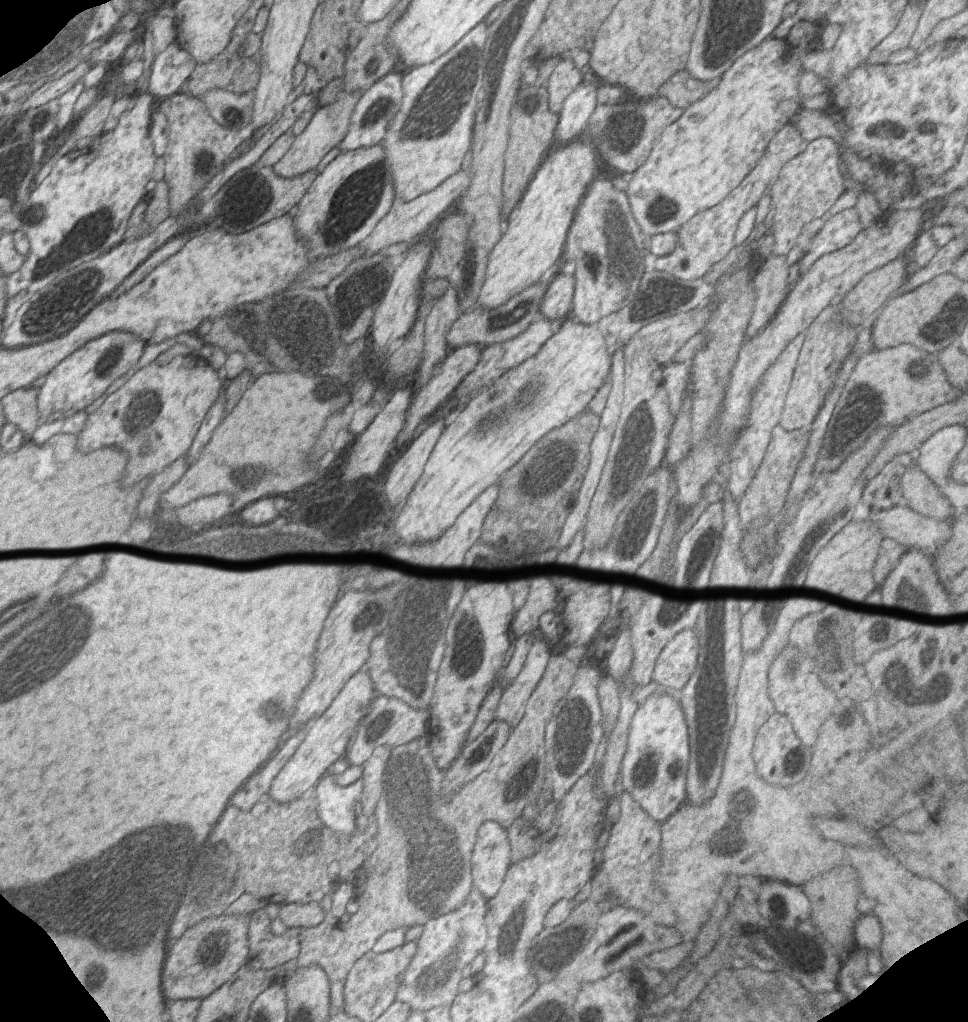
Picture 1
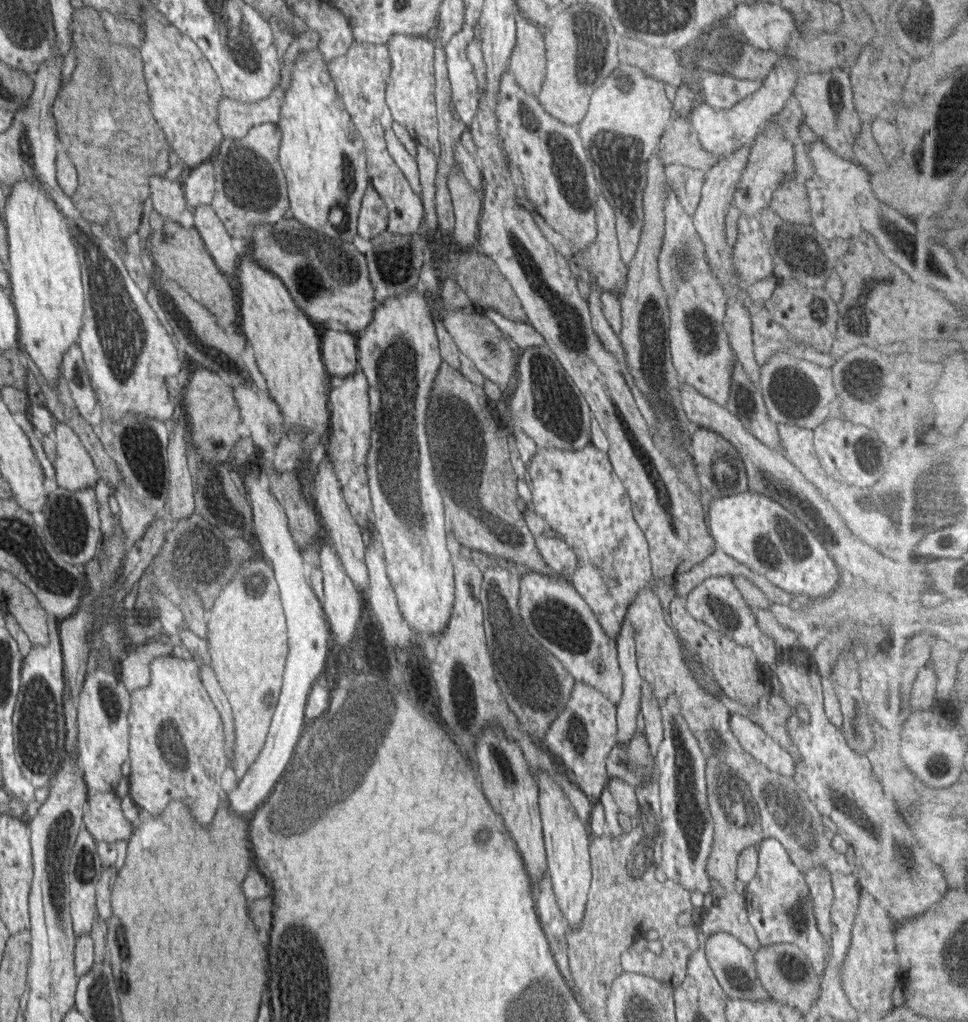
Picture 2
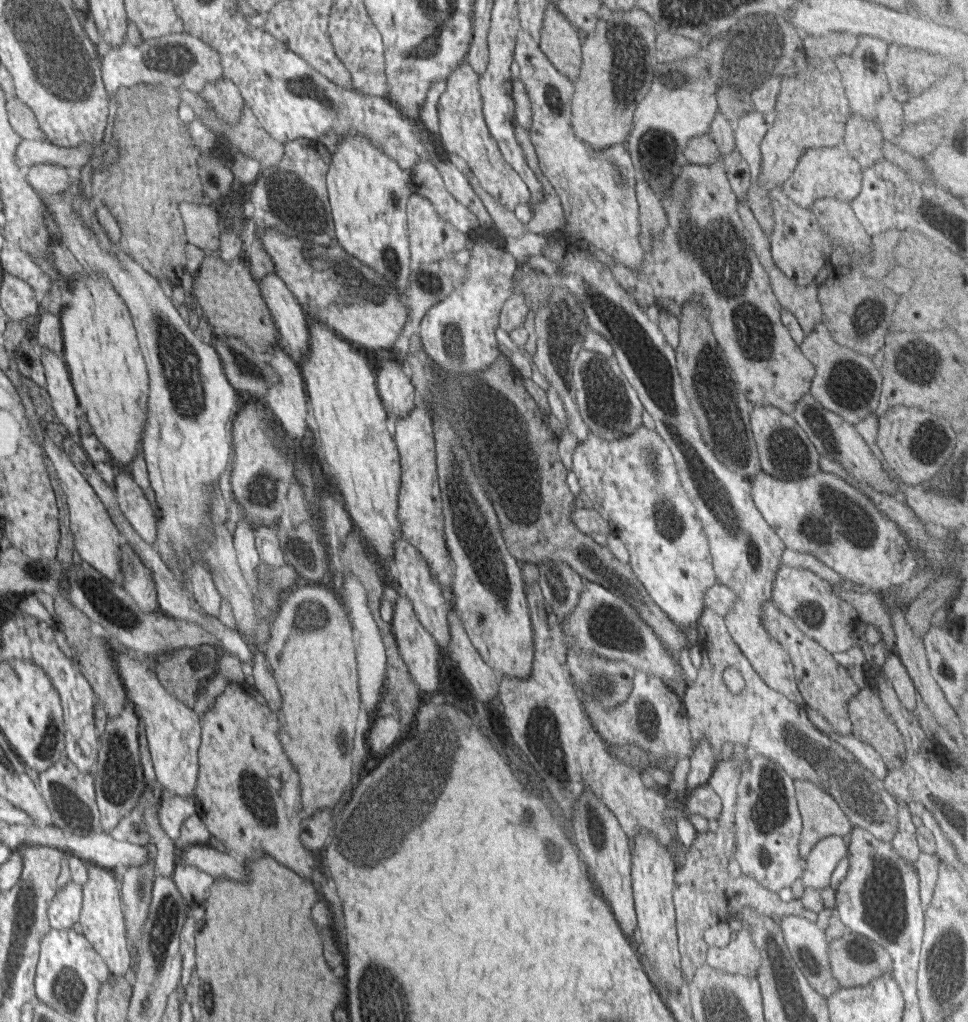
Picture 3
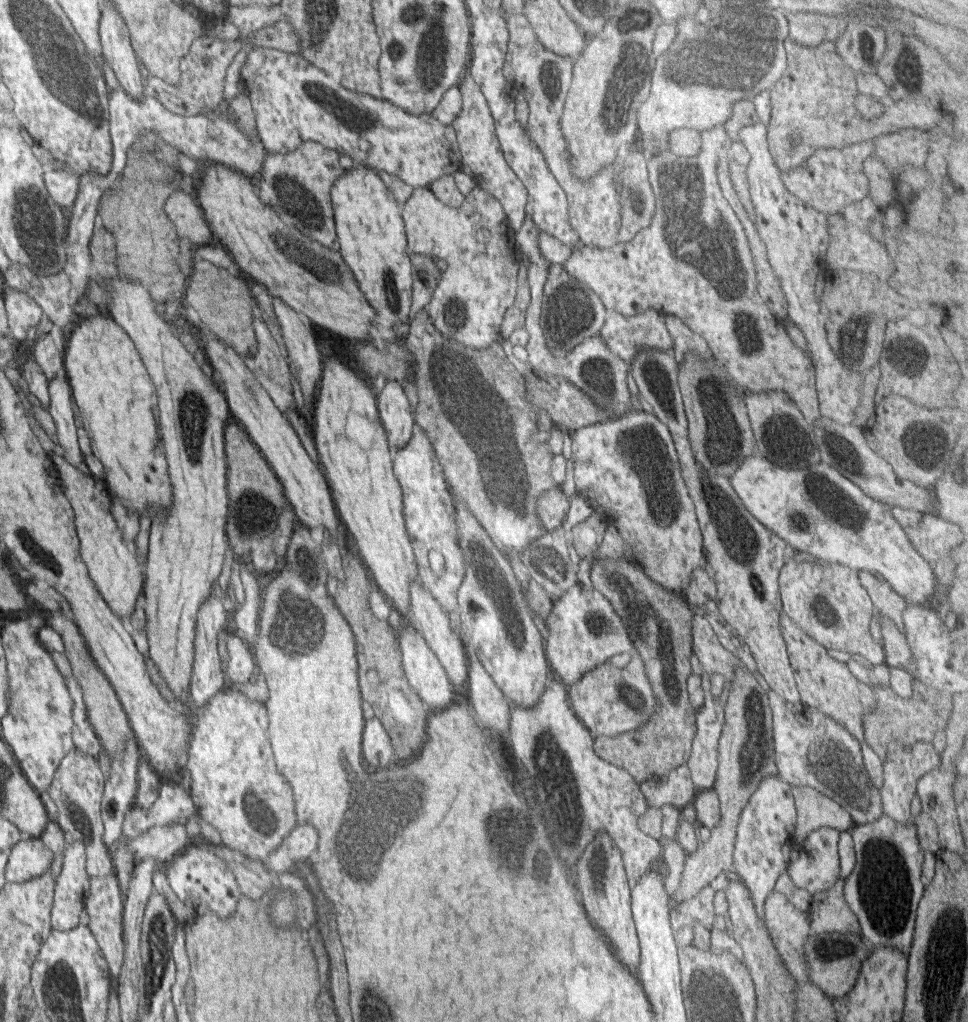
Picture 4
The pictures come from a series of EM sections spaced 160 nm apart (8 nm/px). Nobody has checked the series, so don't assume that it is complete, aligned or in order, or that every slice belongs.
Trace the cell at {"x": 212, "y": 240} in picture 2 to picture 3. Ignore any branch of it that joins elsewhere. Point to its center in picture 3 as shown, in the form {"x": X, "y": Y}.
{"x": 292, "y": 324}

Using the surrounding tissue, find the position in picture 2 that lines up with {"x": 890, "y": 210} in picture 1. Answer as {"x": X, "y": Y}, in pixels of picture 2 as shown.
{"x": 476, "y": 20}

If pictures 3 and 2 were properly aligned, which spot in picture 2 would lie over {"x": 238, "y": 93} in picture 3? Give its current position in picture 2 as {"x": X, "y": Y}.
{"x": 199, "y": 63}

